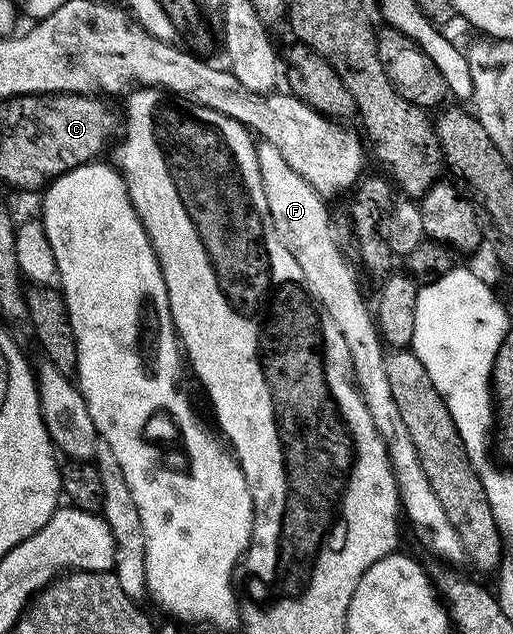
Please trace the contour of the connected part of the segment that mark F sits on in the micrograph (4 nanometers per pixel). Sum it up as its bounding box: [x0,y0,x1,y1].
[257,142,466,565]

